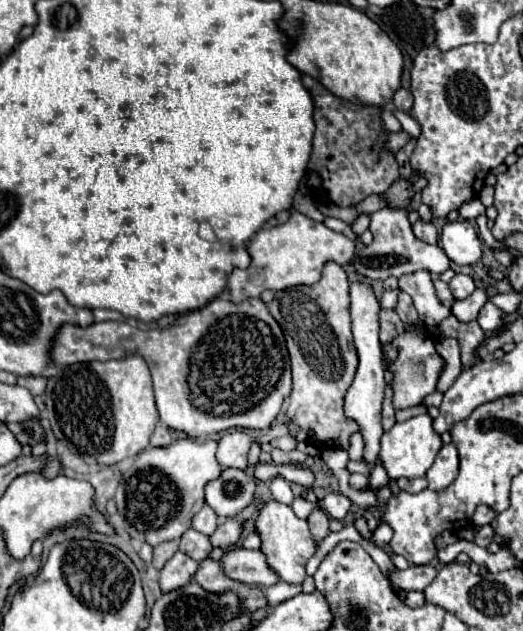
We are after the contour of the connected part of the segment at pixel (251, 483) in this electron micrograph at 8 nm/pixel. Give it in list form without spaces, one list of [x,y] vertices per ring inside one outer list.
[[[223,469],[219,479],[213,479],[205,487],[207,505],[221,517],[239,515],[255,493],[255,479],[241,469]]]

